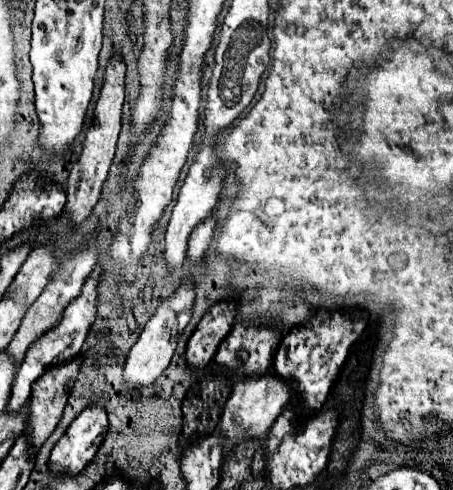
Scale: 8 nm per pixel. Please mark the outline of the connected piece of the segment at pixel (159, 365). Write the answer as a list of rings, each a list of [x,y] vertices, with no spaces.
[[[187,282],[171,298],[167,298],[157,308],[155,316],[147,322],[139,340],[129,350],[129,356],[125,362],[125,382],[127,382],[129,390],[139,390],[143,386],[151,386],[163,374],[163,370],[169,366],[171,356],[173,356],[175,346],[177,346],[177,340],[179,340],[179,334],[183,332],[183,328],[191,320],[193,298],[195,298],[195,288],[191,282]]]

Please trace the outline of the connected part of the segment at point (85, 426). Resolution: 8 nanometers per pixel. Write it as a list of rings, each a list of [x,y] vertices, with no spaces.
[[[99,406],[85,408],[51,450],[51,474],[79,474],[95,458],[107,432],[107,414]]]

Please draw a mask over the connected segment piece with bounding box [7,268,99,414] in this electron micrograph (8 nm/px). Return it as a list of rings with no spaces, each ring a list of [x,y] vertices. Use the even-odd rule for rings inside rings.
[[[95,268],[91,272],[91,276],[87,278],[81,296],[75,298],[69,308],[65,308],[63,312],[63,320],[59,322],[57,328],[53,328],[51,332],[47,332],[45,336],[41,336],[29,350],[27,350],[27,358],[23,360],[23,366],[17,370],[15,382],[13,382],[13,390],[11,390],[11,398],[7,404],[7,412],[15,414],[19,412],[25,402],[29,400],[31,394],[31,386],[35,380],[39,380],[43,376],[43,372],[47,372],[47,368],[55,366],[55,364],[65,364],[65,360],[73,360],[81,354],[81,346],[85,342],[85,336],[89,332],[91,322],[95,320],[95,298],[97,298],[97,276],[99,276],[99,268]]]

